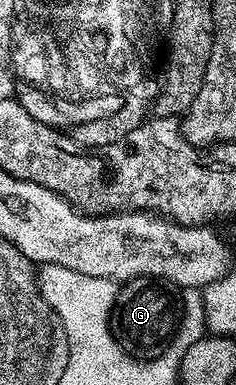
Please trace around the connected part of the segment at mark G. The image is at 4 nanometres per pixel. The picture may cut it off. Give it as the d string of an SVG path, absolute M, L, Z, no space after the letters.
M132 278L116 291L113 310L109 314L109 331L122 349L132 357L150 359L159 356L167 348L177 330L178 317L179 294L170 283L162 282L160 278Z

